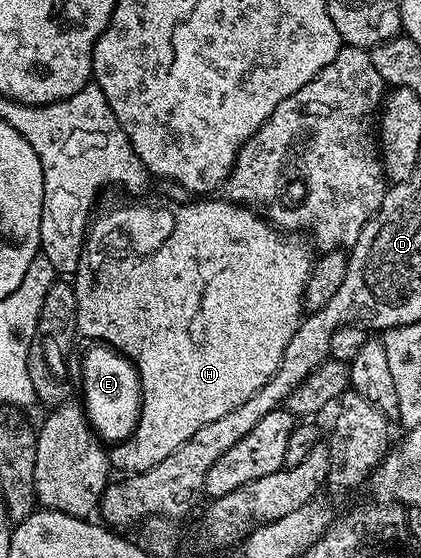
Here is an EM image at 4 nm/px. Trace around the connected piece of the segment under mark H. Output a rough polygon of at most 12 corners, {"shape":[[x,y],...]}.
{"shape":[[227,199],[97,216],[79,336],[145,473],[278,371],[311,248]]}

